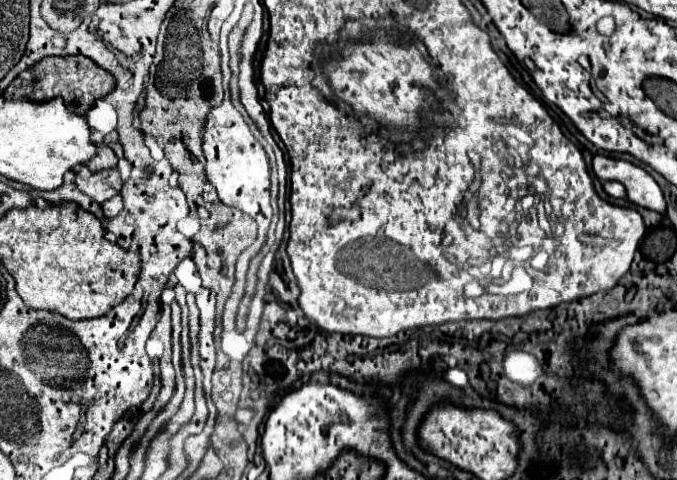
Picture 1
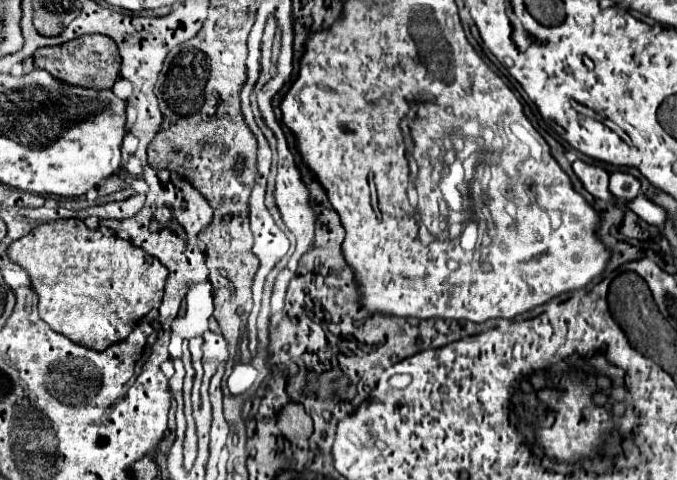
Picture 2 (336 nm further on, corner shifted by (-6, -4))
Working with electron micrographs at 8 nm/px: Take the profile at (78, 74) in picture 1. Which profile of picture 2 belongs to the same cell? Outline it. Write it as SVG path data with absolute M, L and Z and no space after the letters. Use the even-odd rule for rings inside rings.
M94 34L94 36L74 38L66 44L60 44L60 46L38 50L34 54L34 66L50 72L56 80L72 84L72 86L80 86L86 74L94 74L96 76L96 80L94 80L96 90L106 90L106 88L112 88L120 76L120 54L118 54L116 44L110 38Z

